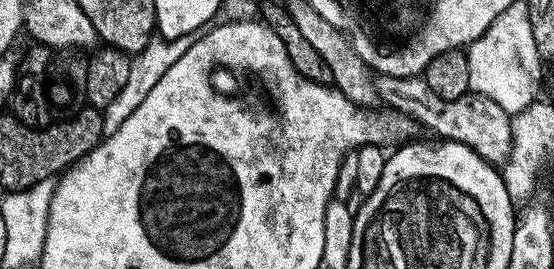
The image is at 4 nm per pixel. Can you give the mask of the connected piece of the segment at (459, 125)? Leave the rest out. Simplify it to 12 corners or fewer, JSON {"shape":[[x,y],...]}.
{"shape":[[422,75],[375,80],[389,110],[505,164],[511,116],[468,93],[444,101]]}

